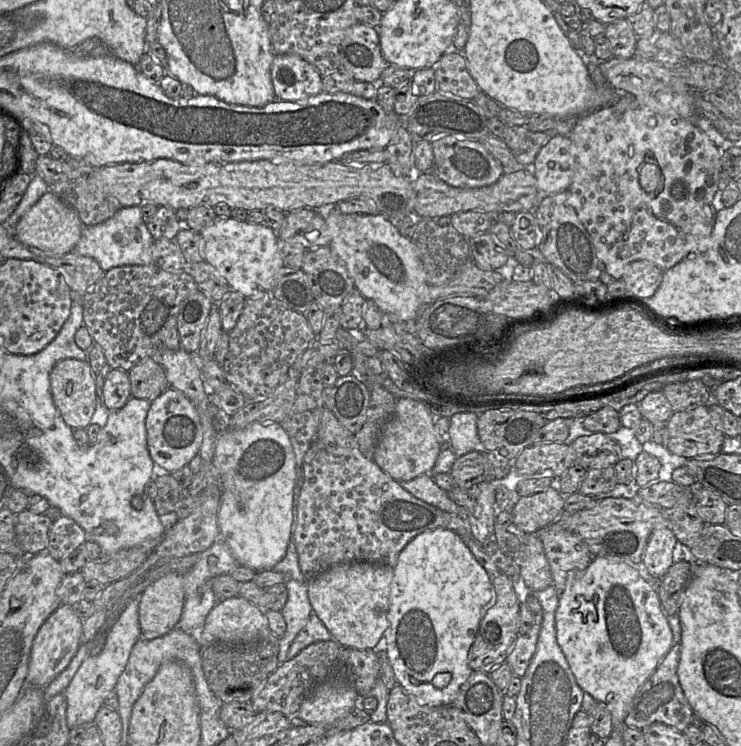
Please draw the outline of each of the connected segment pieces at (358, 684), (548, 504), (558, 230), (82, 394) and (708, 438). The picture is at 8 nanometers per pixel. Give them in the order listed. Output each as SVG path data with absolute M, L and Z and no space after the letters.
M333 639L319 641L310 644L292 659L281 663L251 703L257 713L280 712L286 717L292 717L298 713L303 700L322 682L349 684L359 697L370 697L369 693L379 677L380 657L376 649L352 649Z
M555 487L520 497L511 511L512 523L526 534L552 524L564 511L564 496Z
M568 191L542 197L534 209L534 215L540 229L537 248L545 260L560 269L574 284L599 280L605 265L599 260L591 236L570 204Z
M59 361L51 371L50 383L64 422L72 429L87 429L97 408L96 384L88 361Z
M709 405L676 411L668 420L667 449L686 459L714 459L725 437Z

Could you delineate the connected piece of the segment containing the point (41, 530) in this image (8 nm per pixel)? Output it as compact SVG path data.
M29 510L16 516L16 535L24 555L46 552L53 521L45 514L36 514Z

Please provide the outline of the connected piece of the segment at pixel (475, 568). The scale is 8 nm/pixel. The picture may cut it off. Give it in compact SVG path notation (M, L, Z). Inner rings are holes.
M436 528L420 533L411 539L400 551L393 565L393 578L390 589L390 603L388 610L389 626L384 632L388 661L393 669L399 685L409 694L413 695L420 704L431 706L452 705L456 699L461 686L468 680L473 670L469 666L468 653L477 634L480 621L489 608L496 602L496 595L492 580L486 570L477 562L462 538L455 532Z

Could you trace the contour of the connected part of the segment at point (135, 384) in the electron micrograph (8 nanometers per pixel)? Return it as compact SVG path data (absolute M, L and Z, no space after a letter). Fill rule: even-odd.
M151 357L136 364L128 374L135 398L152 402L169 387L163 367Z

